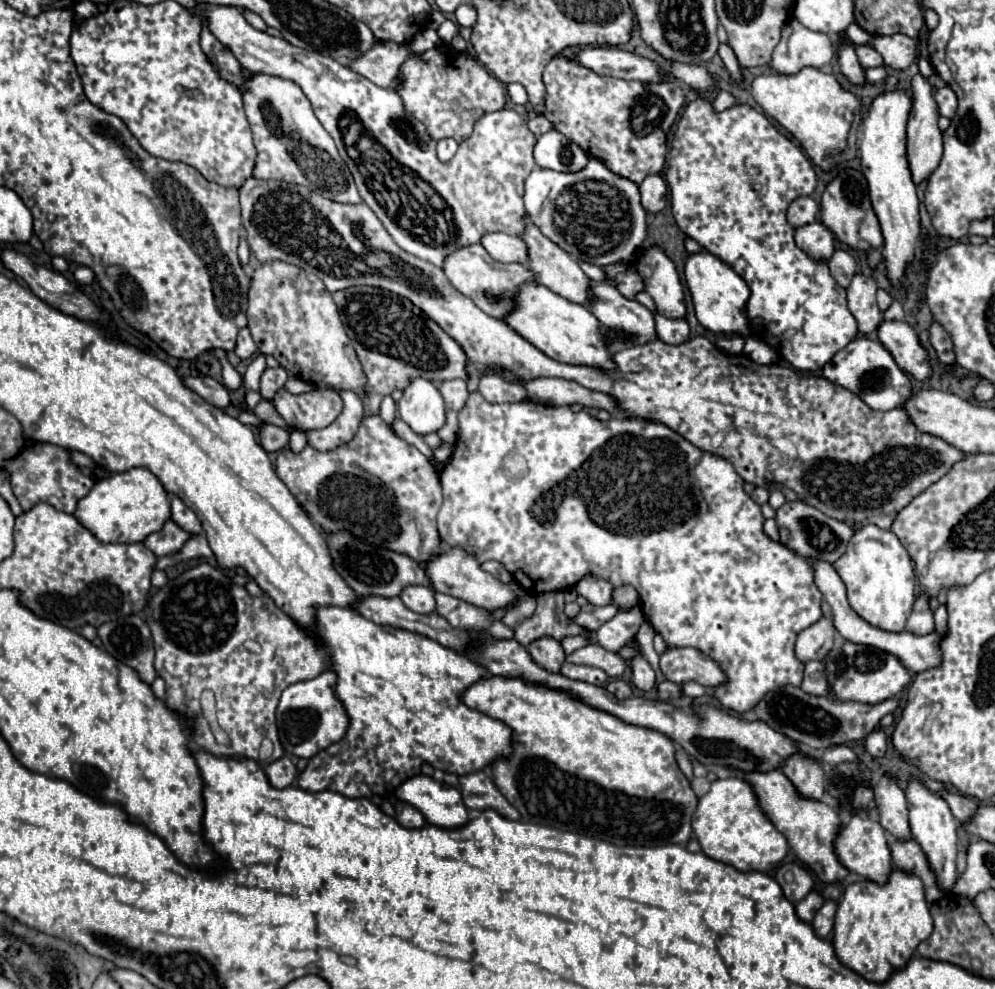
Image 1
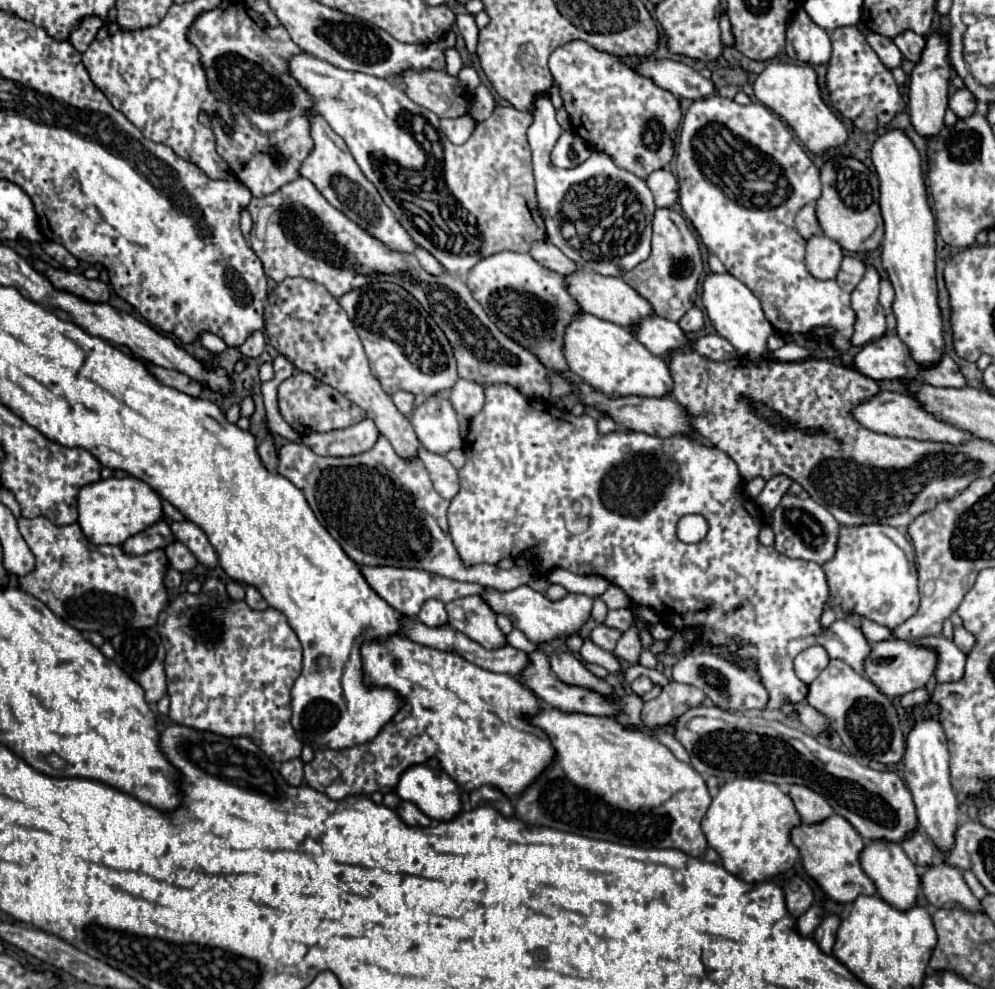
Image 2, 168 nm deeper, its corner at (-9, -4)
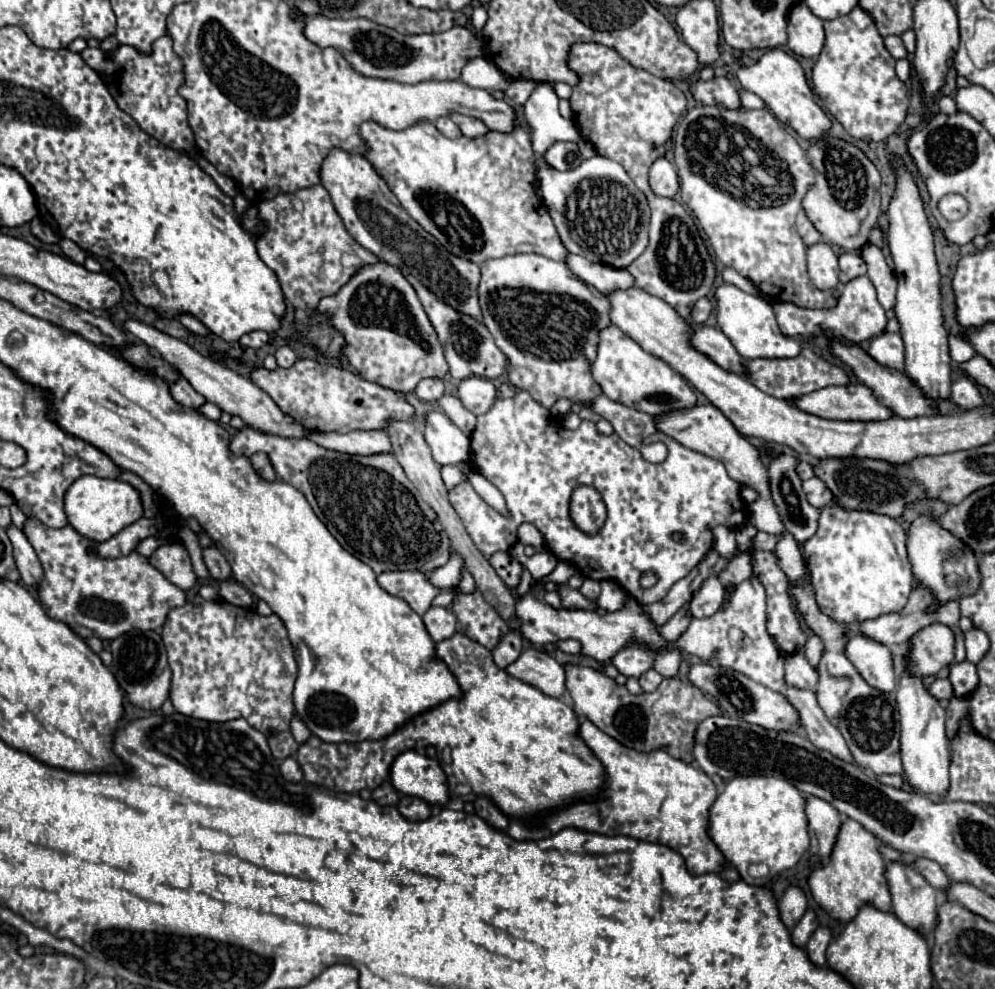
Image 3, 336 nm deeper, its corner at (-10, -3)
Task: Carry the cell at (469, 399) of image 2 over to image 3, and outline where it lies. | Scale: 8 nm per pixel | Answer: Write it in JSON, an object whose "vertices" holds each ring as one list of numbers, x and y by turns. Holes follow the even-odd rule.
{"vertices":[[474,375,474,377,460,381,458,385,458,397,462,399,464,407,470,409,474,415,486,413,494,405,496,395,498,395,498,389,494,387,492,381,484,377]]}

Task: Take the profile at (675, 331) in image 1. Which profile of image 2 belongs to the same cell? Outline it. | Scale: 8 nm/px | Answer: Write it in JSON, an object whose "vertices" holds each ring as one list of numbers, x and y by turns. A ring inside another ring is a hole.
{"vertices":[[693,306,693,308,679,320,679,326,681,326,681,330,683,330,685,334,695,334,695,332,699,332,699,330,703,328,703,312,701,312,697,306]]}

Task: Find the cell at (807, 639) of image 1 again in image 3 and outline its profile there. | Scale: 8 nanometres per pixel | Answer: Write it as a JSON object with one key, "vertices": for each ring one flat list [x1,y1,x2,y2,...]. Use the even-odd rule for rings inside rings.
{"vertices":[[796,651,786,657,784,679,786,679,786,685,790,685,790,687,814,691,816,683,818,683,818,673,816,673,816,669,810,667,810,663,804,659,804,655,800,651]]}

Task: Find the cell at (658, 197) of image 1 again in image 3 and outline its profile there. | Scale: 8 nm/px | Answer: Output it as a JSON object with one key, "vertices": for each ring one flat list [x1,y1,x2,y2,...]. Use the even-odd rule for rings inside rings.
{"vertices":[[660,157,650,167,650,187,660,197,674,197,678,193,678,175,668,159]]}

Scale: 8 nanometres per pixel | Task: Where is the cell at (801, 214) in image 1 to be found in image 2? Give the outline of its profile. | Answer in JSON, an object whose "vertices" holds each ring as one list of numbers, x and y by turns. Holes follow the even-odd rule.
{"vertices":[[809,204,805,206,797,216,795,216,795,226,799,230,799,234,807,240,811,238,813,234,821,234,821,226,817,222,817,216,815,216,815,206]]}

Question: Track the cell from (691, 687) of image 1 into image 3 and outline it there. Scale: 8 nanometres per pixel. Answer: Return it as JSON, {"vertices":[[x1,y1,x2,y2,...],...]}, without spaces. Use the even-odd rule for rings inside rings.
{"vertices":[[566,665,566,689,574,701,574,709,580,717,592,721,600,731,614,737,628,749,636,749,640,753,666,751,668,755,682,759,684,763,692,763,692,747,694,733,698,723,708,717,722,715,720,707,706,697,698,687,686,683,678,677,664,679,660,687,652,693,632,695,624,685,616,685,614,679,598,673,590,667]]}

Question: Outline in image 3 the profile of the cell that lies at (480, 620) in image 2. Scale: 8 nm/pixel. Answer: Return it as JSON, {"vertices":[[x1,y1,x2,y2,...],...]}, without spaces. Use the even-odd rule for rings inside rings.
{"vertices":[[514,631,504,635,498,647,492,651,494,661,500,669,506,669,510,663,514,663,520,657,520,653,522,653,522,637,520,633,514,633]]}

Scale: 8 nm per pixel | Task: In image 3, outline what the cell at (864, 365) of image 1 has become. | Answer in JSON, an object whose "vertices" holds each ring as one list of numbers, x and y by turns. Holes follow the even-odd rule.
{"vertices":[[880,333,870,341,868,355,872,355,880,365,892,367,896,371,904,371,904,343,900,333]]}

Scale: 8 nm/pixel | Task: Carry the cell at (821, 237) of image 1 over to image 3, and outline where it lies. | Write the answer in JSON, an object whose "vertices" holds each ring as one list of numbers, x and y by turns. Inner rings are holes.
{"vertices":[[828,243,808,247,808,275,820,291,834,291,838,287,838,255]]}

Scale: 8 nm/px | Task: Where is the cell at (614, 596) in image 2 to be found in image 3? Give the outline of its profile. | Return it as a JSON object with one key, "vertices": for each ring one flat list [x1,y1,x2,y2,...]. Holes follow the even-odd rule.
{"vertices":[[586,579,580,587,580,591,588,597,588,599,596,599,600,595,600,583,594,581,594,579]]}

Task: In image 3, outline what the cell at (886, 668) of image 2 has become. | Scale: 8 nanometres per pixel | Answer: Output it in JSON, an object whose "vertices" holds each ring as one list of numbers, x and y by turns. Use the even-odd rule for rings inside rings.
{"vertices":[[932,623,910,639,912,673,918,677,936,675,954,661,956,637,948,625]]}

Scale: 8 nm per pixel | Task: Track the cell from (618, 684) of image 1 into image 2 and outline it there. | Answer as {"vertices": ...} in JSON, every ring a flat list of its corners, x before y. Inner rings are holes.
{"vertices":[[639,676,637,680,631,682,631,690,637,694,637,696,643,696,645,692,649,692,653,688,653,682,647,678,647,676]]}

